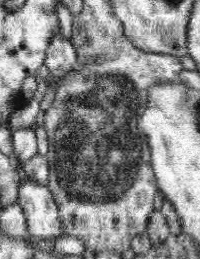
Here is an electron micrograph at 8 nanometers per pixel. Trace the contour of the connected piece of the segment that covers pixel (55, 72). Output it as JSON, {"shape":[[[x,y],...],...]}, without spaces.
{"shape":[[[56,34],[46,52],[45,65],[53,78],[62,78],[77,66],[77,52],[72,41]]]}

